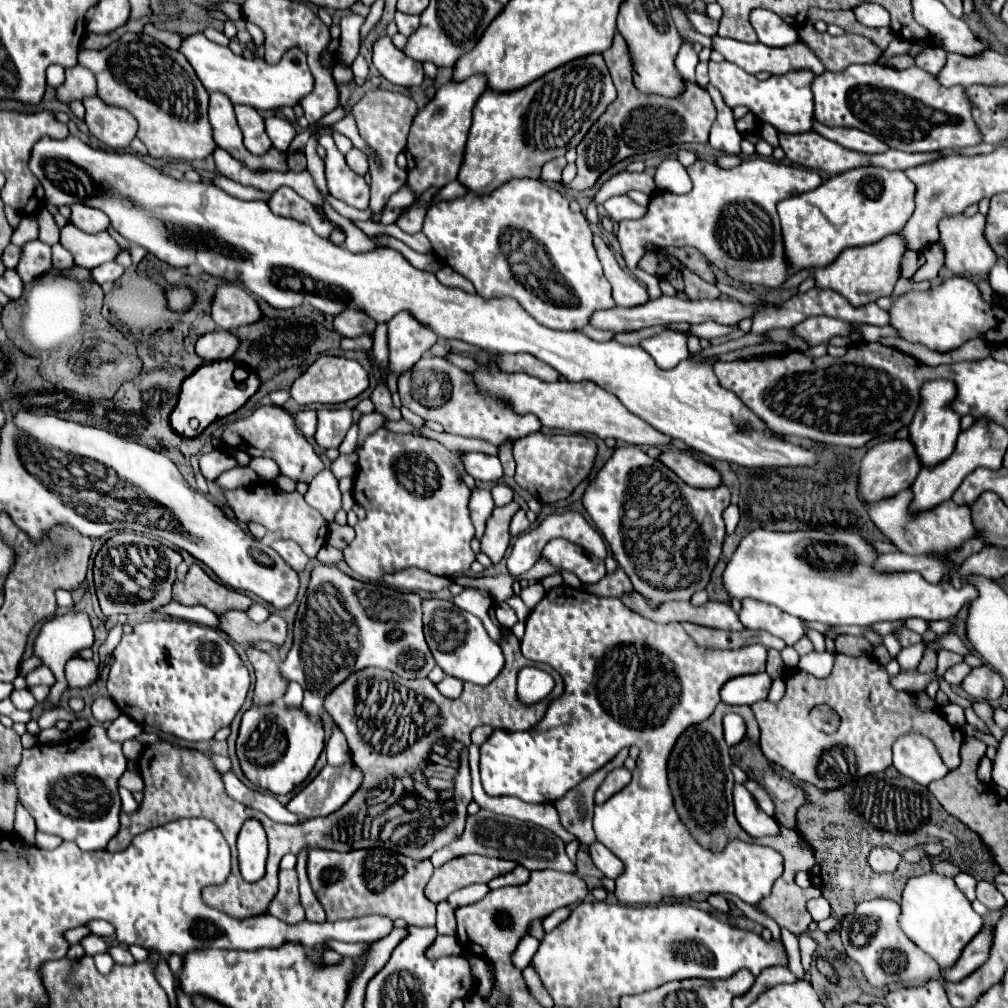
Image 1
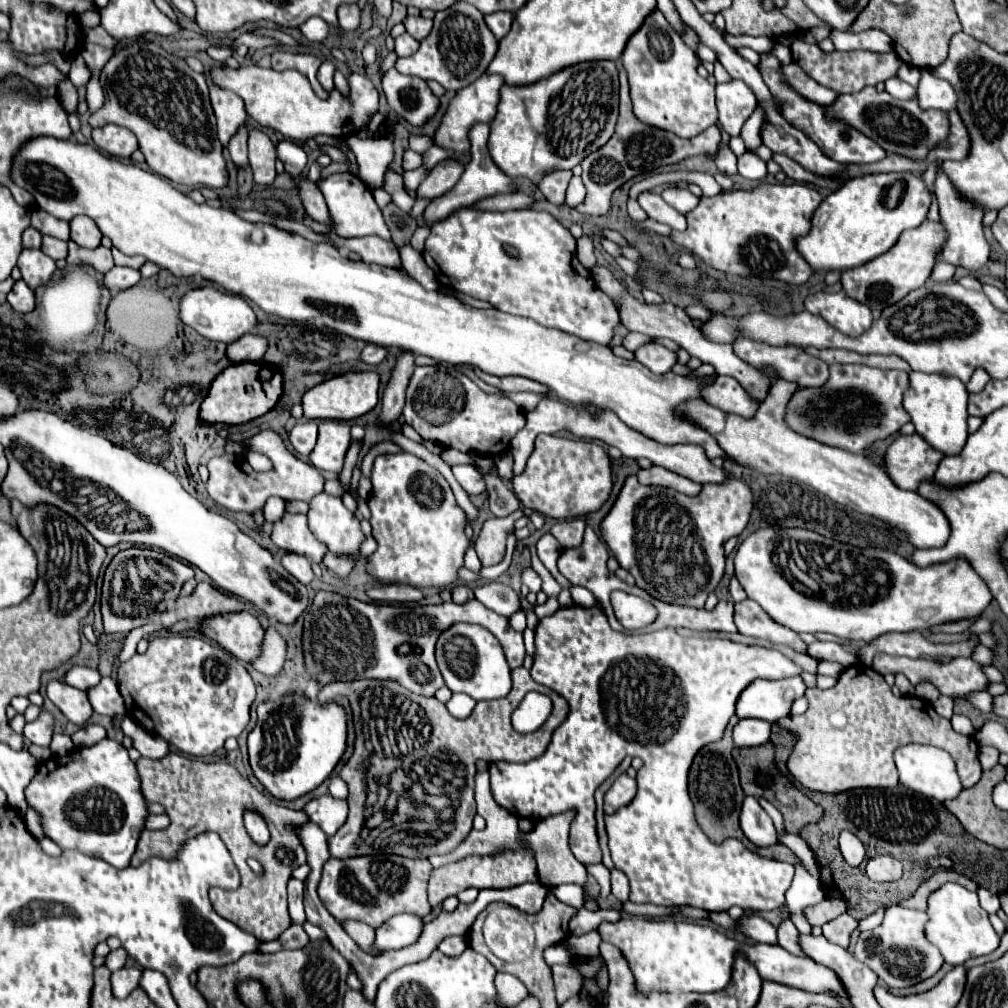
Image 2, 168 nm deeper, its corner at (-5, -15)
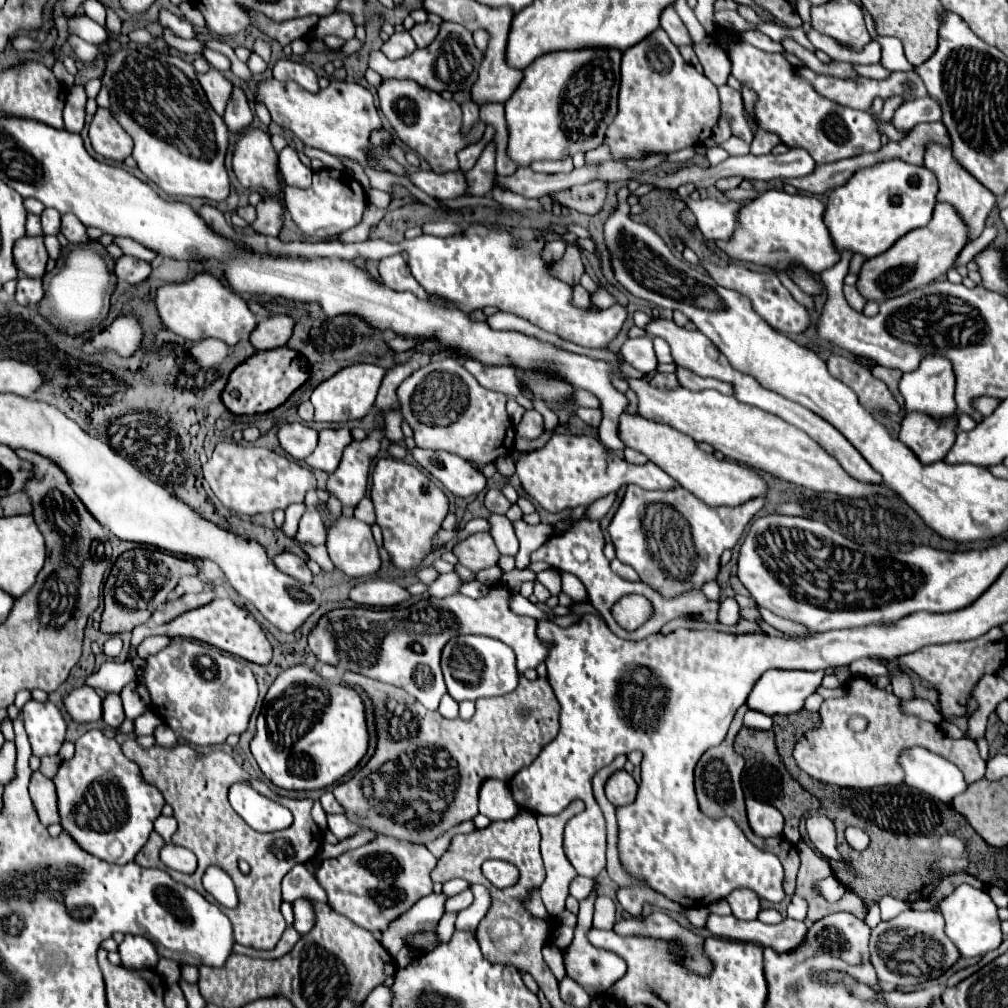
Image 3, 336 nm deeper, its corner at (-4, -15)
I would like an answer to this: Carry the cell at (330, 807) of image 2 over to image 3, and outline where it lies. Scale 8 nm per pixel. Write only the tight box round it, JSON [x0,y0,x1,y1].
[328,815,360,841]

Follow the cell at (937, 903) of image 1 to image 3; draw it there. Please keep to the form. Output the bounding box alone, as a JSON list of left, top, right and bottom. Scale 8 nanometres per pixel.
[940,885,1002,957]

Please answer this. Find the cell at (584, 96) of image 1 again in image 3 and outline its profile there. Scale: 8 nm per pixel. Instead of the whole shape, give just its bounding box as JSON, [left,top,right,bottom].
[504,47,622,165]

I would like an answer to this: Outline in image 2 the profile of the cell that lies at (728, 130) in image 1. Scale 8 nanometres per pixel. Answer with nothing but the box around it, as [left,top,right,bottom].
[715,143,738,175]

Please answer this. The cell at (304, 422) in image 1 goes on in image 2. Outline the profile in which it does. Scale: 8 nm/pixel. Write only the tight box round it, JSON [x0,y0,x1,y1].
[289,421,317,457]

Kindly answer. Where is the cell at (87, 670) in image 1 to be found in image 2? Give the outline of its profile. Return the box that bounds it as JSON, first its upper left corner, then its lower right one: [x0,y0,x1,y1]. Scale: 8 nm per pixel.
[87,677,125,717]

